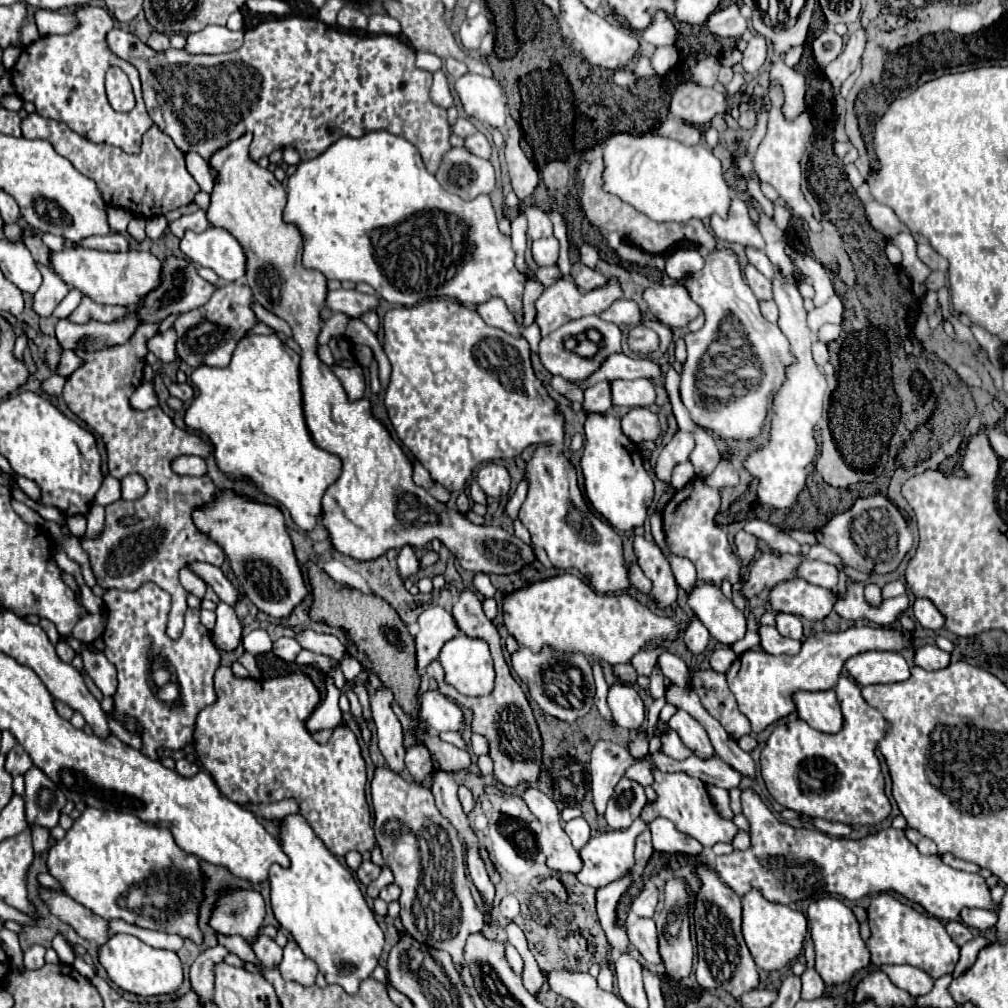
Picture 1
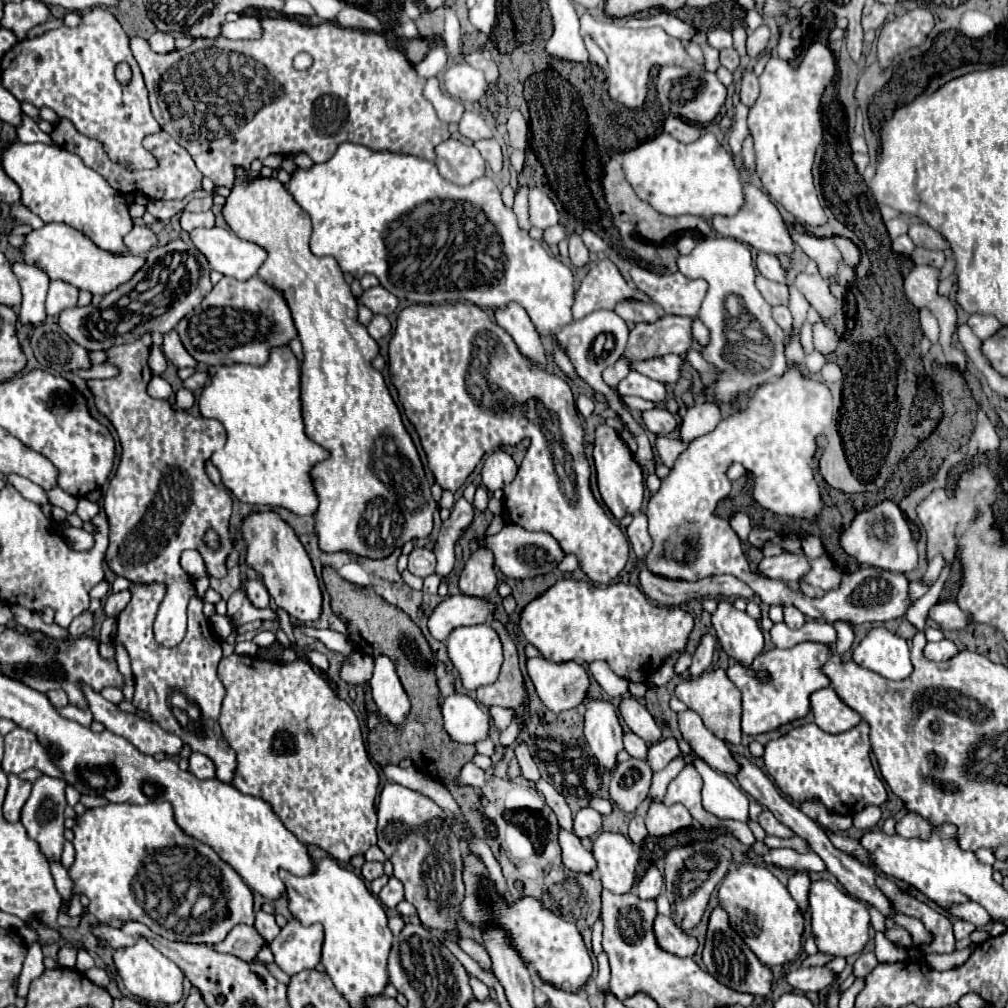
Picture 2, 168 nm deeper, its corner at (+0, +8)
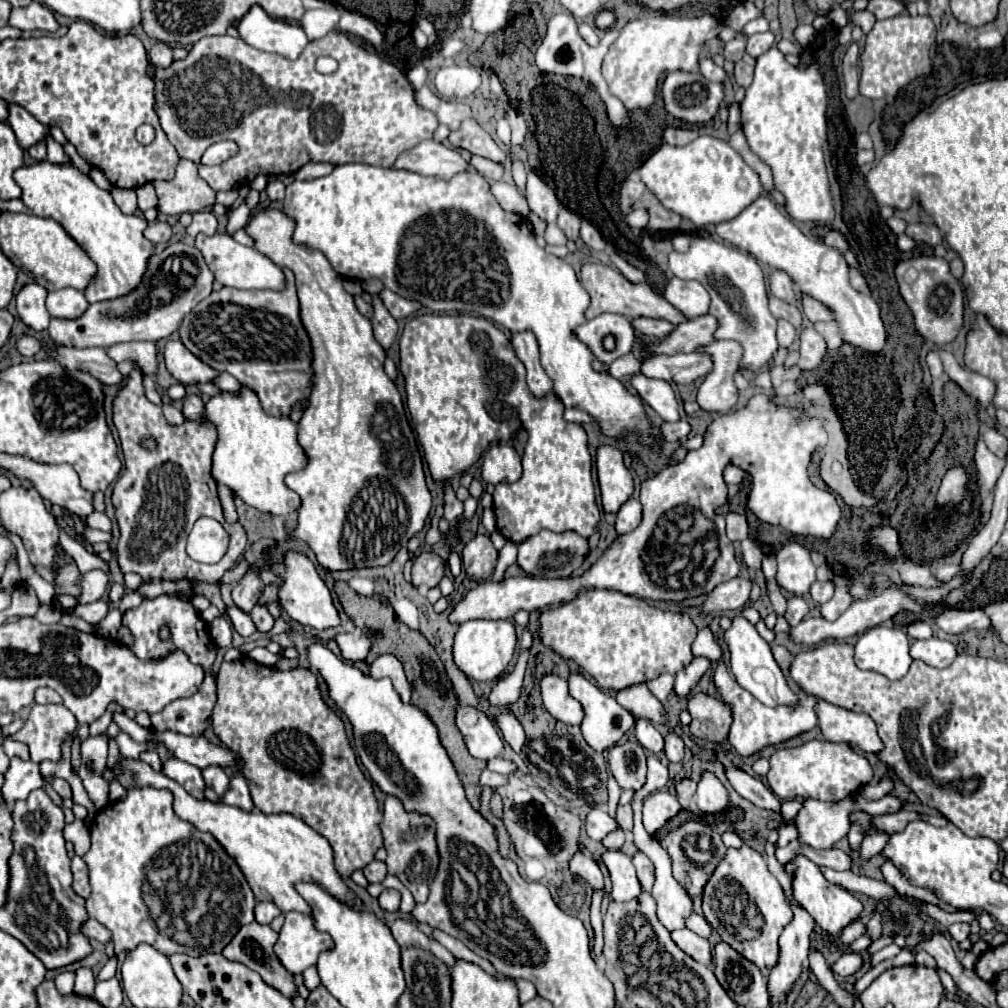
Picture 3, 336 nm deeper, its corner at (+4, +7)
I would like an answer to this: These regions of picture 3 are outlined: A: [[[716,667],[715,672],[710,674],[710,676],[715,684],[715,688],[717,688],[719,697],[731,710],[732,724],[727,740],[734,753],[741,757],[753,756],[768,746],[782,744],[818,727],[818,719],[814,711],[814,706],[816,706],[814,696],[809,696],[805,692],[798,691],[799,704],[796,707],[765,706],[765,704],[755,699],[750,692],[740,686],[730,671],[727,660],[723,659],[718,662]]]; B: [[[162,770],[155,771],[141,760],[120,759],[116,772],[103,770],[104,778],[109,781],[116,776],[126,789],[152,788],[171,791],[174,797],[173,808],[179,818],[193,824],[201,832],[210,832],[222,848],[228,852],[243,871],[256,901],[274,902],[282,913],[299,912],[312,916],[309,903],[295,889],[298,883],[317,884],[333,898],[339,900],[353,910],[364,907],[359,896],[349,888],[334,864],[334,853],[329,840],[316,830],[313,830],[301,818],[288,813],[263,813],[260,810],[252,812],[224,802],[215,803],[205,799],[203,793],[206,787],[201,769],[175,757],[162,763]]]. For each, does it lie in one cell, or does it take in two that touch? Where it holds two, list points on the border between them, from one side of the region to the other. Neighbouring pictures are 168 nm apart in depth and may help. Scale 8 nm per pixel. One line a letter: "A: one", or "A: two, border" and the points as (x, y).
A: one
B: two, border (160, 772), (177, 781), (198, 799), (204, 799)

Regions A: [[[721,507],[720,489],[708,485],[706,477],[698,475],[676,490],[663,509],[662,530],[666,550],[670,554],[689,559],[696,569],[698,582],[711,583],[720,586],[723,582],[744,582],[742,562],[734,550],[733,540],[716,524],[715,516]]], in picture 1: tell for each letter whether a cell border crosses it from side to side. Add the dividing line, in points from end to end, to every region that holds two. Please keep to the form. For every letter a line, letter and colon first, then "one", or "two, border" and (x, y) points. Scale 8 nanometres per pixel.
A: one

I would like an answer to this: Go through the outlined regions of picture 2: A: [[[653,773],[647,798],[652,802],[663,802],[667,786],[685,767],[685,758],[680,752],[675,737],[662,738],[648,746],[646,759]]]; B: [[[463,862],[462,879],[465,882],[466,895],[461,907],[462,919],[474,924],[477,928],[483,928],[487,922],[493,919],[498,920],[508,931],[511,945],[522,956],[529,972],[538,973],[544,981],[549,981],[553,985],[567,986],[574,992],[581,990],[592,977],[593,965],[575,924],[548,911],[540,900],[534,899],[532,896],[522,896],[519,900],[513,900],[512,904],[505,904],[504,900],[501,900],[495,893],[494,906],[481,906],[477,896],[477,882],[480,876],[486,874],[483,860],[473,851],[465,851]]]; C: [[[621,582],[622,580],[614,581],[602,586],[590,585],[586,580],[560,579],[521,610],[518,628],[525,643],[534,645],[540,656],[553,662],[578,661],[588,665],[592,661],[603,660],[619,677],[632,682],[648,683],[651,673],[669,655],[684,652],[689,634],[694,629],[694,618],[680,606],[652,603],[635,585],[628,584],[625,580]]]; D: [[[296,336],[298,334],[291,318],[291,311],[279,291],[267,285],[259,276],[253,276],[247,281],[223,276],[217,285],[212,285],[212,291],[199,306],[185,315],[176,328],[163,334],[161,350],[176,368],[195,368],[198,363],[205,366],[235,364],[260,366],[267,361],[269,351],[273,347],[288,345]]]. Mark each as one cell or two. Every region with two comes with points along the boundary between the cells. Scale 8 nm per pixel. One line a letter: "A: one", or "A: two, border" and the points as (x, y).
A: two, border (680, 754), (674, 757), (661, 770), (653, 773)
B: one
C: one
D: two, border (176, 328), (176, 333), (182, 346), (197, 363)

